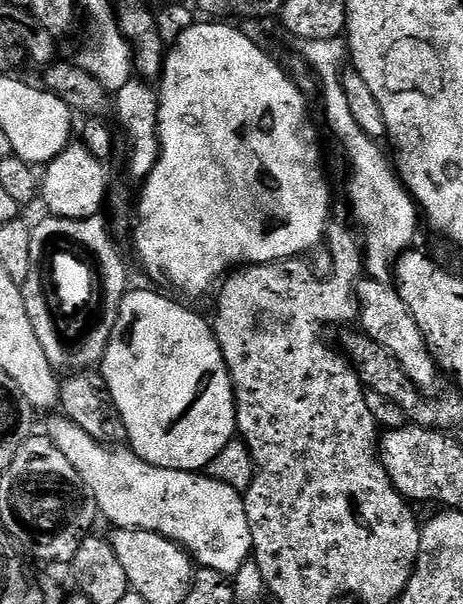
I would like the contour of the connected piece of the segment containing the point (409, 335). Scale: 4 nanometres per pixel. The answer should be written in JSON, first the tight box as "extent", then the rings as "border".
{"extent":[355,278,441,393],"border":[[[364,278],[359,281],[355,299],[359,302],[358,319],[363,320],[362,331],[399,359],[399,365],[420,392],[434,393],[438,389],[435,387],[439,384],[439,376],[441,377],[439,361],[428,348],[427,340],[421,334],[421,326],[417,326],[413,314],[409,314],[409,306],[405,306],[405,298],[401,298],[398,287],[391,282],[386,284],[387,282],[383,278]]]}

